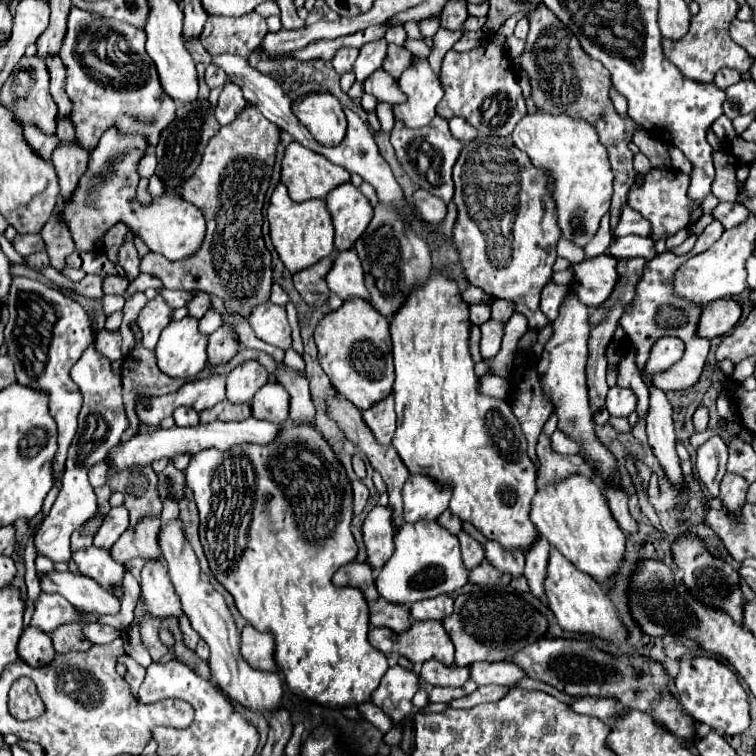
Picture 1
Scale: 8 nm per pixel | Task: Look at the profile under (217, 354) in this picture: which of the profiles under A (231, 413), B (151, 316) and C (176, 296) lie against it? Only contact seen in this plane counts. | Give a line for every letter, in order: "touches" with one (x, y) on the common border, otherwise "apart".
A: apart
B: apart
C: apart

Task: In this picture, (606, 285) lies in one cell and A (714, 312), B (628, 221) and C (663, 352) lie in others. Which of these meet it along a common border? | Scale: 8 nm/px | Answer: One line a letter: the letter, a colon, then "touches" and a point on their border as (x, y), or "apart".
A: apart
B: apart
C: apart

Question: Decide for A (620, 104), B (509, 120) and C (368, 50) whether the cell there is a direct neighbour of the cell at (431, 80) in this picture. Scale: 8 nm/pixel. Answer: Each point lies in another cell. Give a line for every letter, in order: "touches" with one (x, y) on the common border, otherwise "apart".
A: apart
B: touches (442, 95)
C: apart

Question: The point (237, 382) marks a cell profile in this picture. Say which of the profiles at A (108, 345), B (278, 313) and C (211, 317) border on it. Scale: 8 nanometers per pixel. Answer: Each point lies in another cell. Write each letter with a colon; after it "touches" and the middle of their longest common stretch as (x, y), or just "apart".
A: apart
B: apart
C: apart

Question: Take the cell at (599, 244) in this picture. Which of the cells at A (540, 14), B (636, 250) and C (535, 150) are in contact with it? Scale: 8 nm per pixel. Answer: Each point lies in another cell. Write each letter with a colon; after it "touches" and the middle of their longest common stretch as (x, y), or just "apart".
A: touches (609, 219)
B: touches (610, 244)
C: touches (597, 229)

